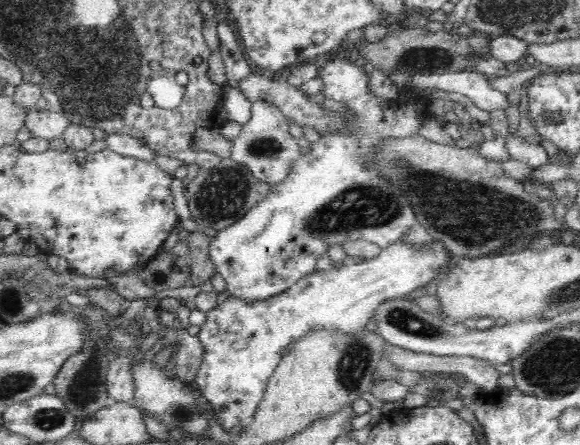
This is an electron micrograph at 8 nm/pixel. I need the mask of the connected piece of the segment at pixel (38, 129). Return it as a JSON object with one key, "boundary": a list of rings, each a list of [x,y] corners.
{"boundary":[[[32,108],[26,116],[25,125],[30,129],[33,137],[51,141],[63,137],[66,128],[71,124],[65,113],[45,108]]]}

